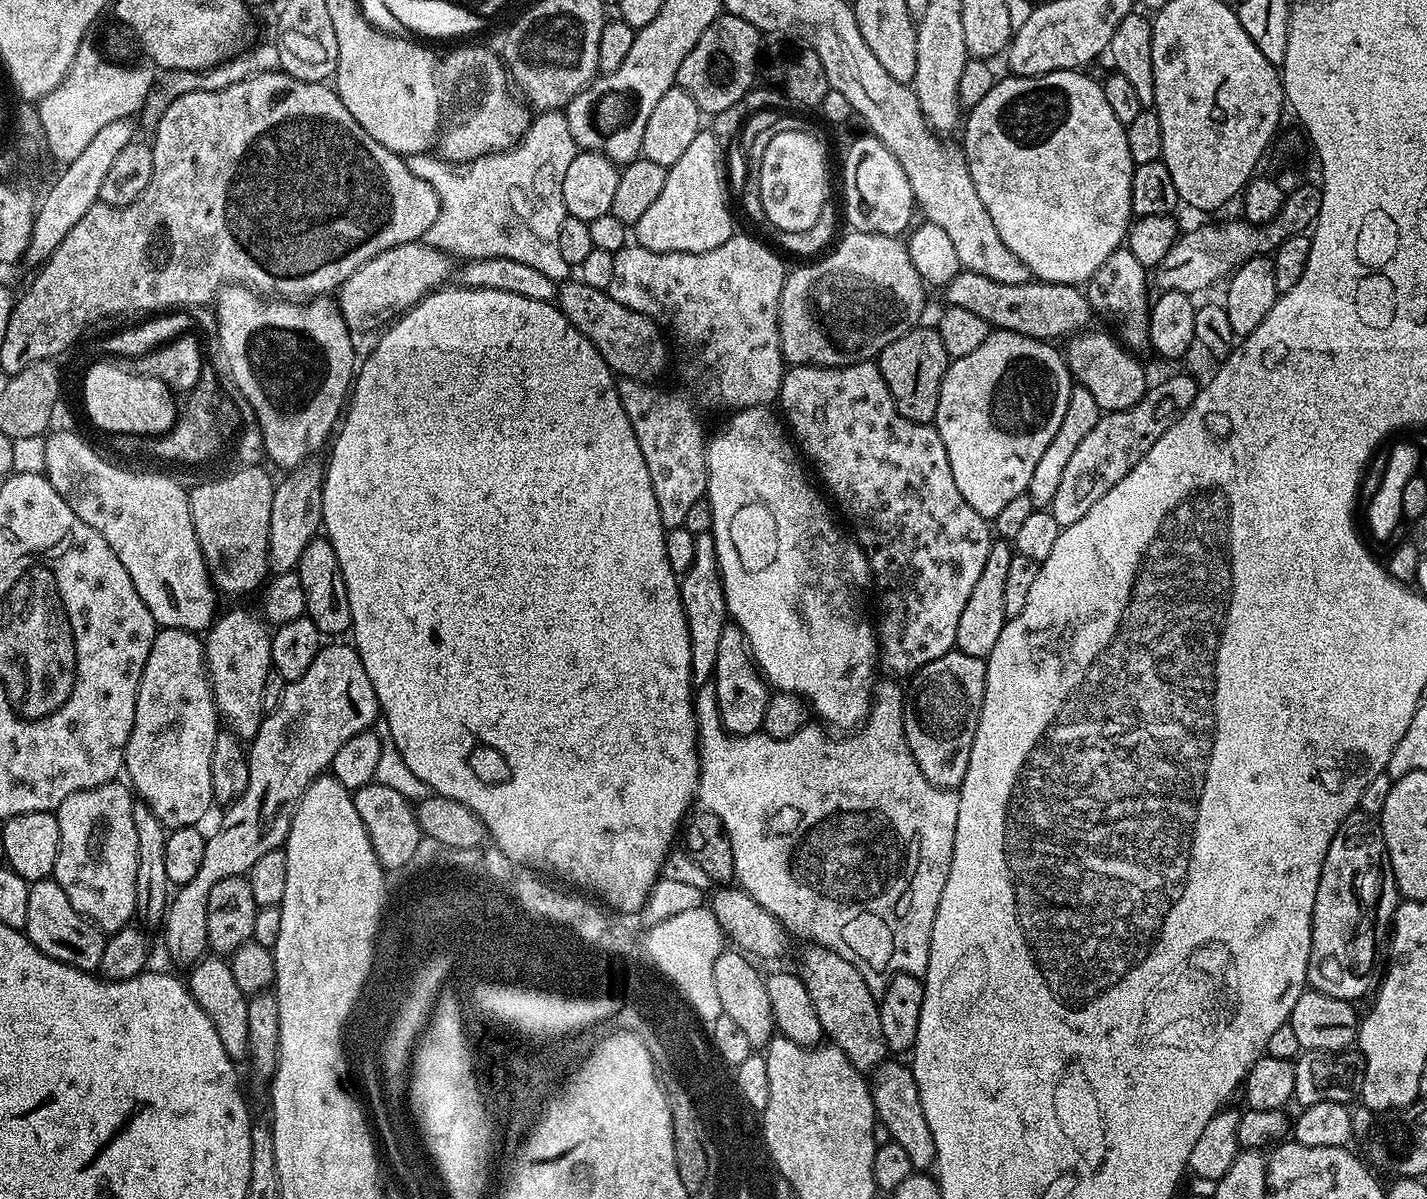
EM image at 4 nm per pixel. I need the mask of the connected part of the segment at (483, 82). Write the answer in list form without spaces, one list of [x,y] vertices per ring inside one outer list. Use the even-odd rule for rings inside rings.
[[[468,44],[442,56],[436,70],[436,85],[440,91],[438,156],[450,164],[463,166],[479,156],[512,148],[534,119],[510,87],[503,59],[480,44]]]

